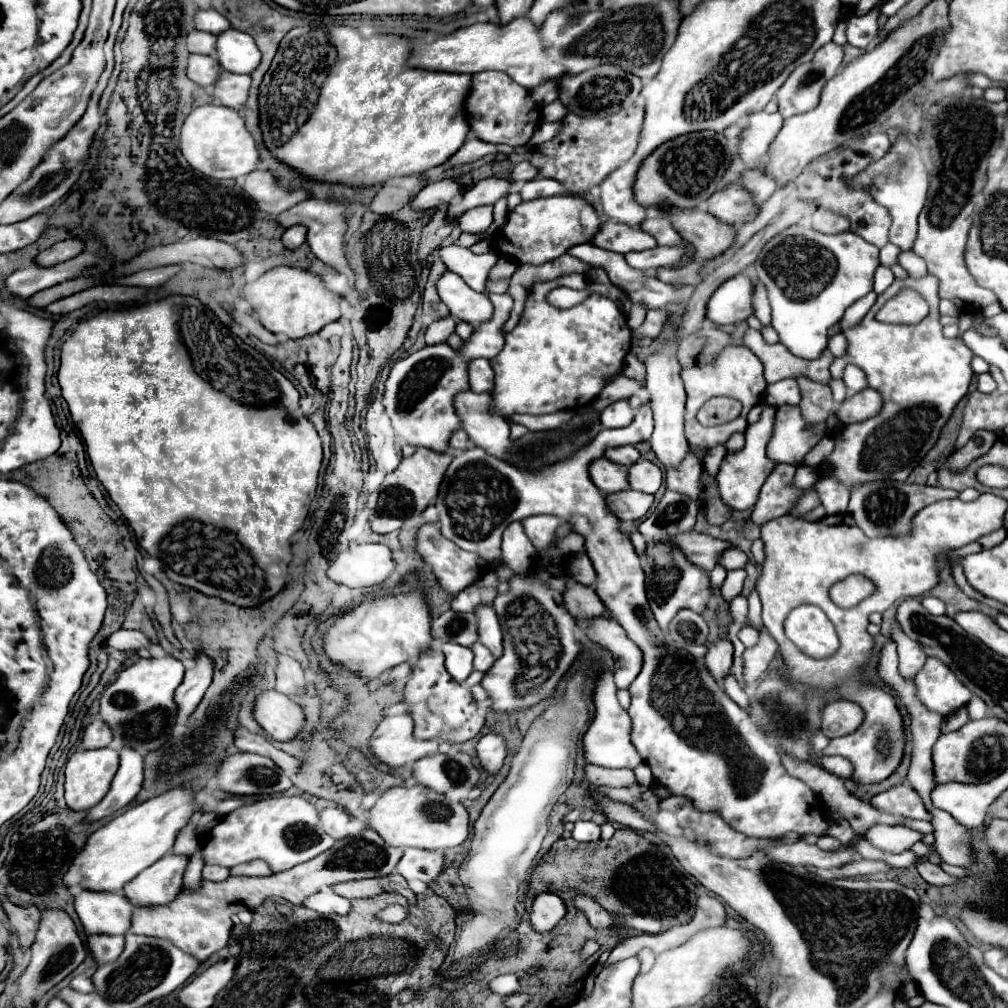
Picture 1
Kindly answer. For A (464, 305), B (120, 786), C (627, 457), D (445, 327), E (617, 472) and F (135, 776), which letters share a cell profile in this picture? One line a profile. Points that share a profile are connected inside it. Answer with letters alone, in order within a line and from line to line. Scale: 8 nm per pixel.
A
B F
C
D
E

